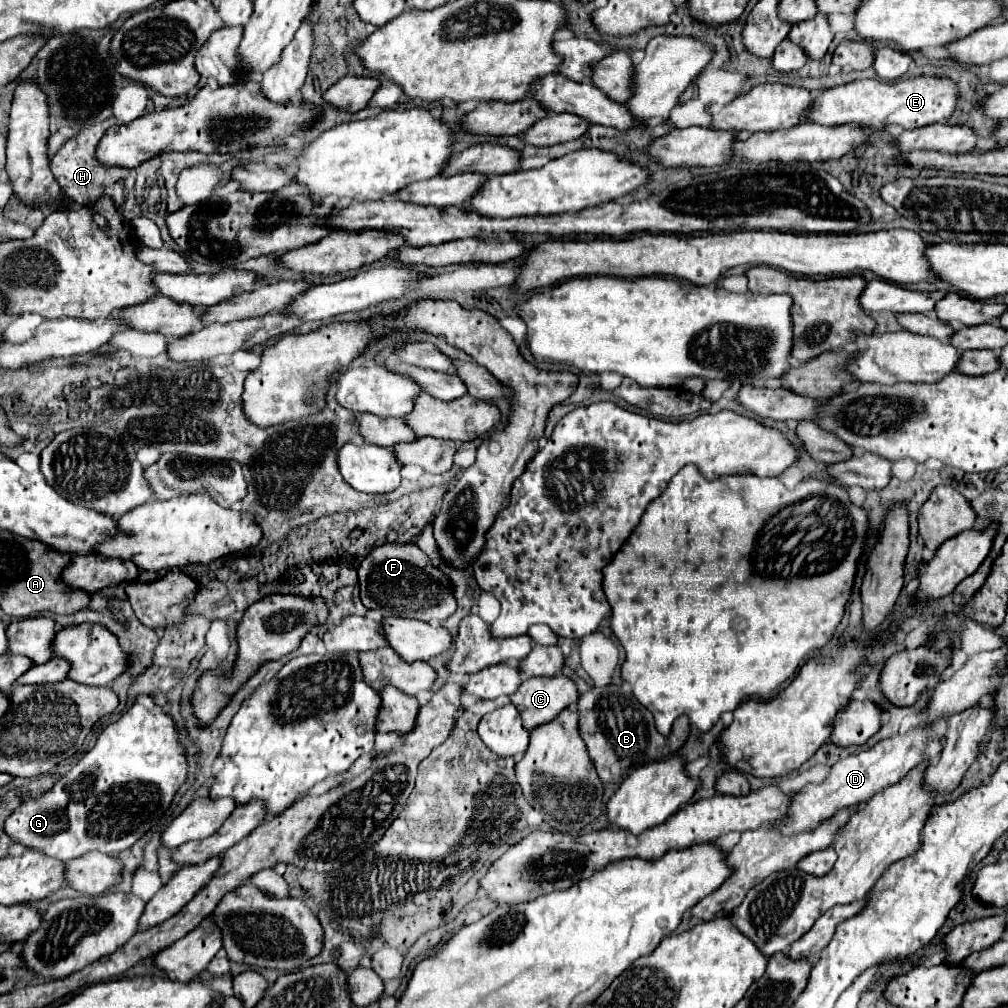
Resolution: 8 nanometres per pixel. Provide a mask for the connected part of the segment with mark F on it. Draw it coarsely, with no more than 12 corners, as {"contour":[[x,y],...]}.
{"contour":[[383,543],[357,569],[363,605],[443,621],[449,579],[413,543]]}

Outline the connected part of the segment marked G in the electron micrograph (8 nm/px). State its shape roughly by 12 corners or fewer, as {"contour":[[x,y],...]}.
{"contour":[[139,695],[5,833],[117,855],[185,783],[171,715]]}

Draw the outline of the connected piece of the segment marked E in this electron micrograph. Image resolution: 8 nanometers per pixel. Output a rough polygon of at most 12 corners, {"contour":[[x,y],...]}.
{"contour":[[947,77],[861,79],[819,93],[821,125],[917,129],[947,121]]}

